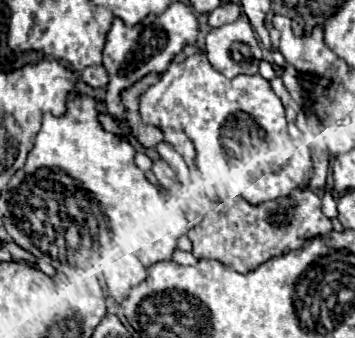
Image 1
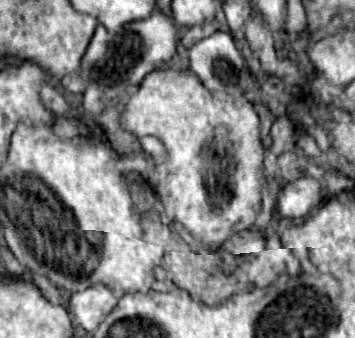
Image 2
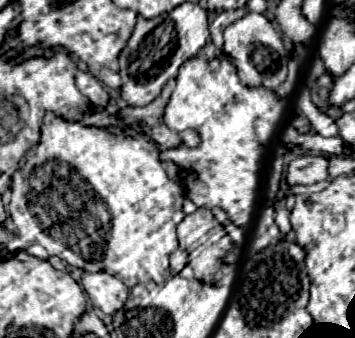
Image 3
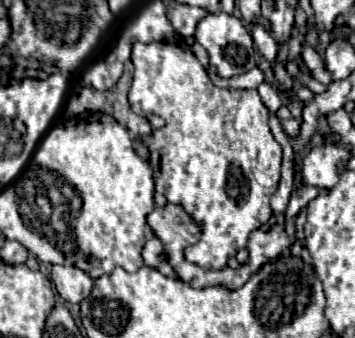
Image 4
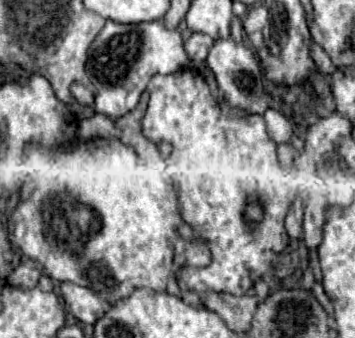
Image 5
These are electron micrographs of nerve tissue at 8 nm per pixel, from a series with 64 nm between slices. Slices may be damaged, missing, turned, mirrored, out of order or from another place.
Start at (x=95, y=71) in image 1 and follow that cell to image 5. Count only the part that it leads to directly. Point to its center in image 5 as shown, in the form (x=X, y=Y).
(x=80, y=94)

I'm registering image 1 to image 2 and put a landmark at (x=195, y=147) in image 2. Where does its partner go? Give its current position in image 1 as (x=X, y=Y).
(x=219, y=136)

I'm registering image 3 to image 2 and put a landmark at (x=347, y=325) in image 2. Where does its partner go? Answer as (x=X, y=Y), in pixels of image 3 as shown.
(x=321, y=292)

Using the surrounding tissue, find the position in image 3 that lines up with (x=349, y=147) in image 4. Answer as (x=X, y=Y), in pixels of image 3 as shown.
(x=341, y=153)

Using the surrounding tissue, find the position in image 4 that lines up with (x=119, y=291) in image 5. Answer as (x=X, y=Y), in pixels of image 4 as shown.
(x=102, y=269)

